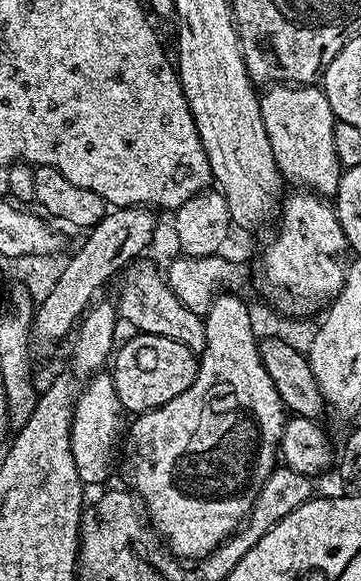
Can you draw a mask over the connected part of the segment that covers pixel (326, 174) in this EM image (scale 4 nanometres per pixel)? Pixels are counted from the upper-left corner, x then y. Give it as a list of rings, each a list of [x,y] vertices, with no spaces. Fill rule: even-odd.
[[[277,83],[266,89],[269,90],[259,97],[263,127],[267,127],[267,139],[271,139],[271,151],[282,178],[288,184],[290,181],[293,187],[300,187],[318,197],[332,198],[343,170],[335,155],[335,118],[324,88],[313,83],[294,86]]]

